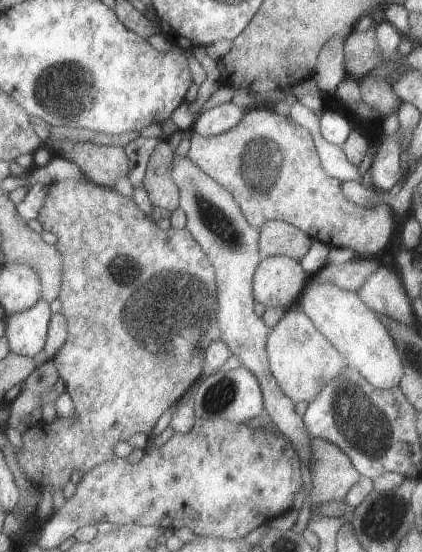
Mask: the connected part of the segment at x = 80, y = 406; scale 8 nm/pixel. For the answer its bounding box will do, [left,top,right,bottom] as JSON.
[17,180,220,495]

